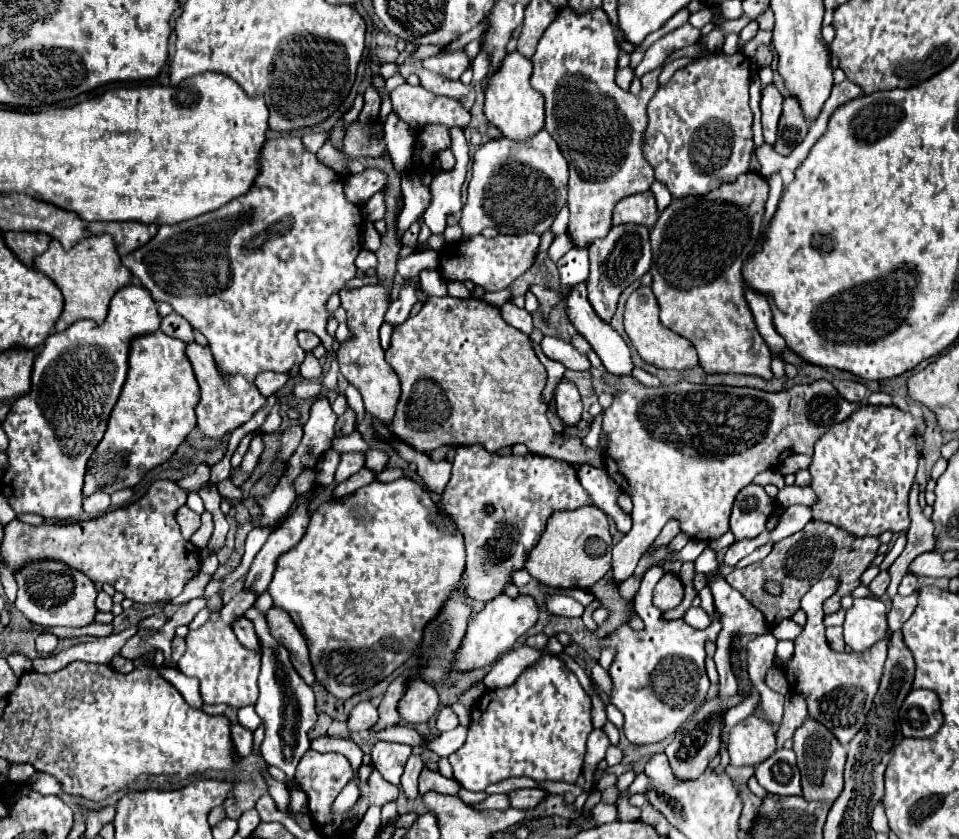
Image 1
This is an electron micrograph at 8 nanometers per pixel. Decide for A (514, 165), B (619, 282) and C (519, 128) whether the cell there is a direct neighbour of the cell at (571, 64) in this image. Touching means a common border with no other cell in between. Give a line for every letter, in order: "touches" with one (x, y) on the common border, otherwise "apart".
A: touches (563, 158)
B: touches (601, 237)
C: touches (539, 92)

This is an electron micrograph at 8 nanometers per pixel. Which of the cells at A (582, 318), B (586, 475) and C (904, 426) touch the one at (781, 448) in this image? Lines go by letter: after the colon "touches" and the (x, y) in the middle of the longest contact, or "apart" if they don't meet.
A: touches (619, 374)
B: touches (613, 479)
C: touches (831, 427)

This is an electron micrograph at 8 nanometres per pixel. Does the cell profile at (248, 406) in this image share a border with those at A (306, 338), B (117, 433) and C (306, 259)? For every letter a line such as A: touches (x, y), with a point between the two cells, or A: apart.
A: apart
B: touches (196, 381)
C: touches (221, 371)

